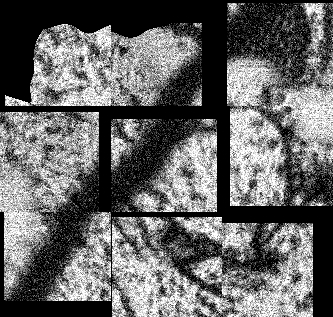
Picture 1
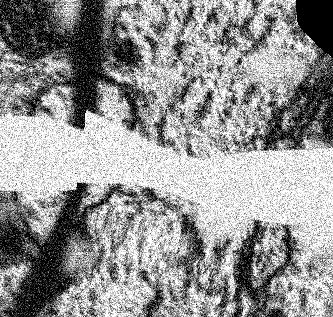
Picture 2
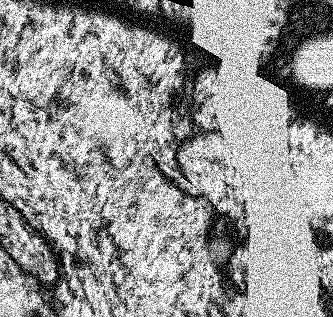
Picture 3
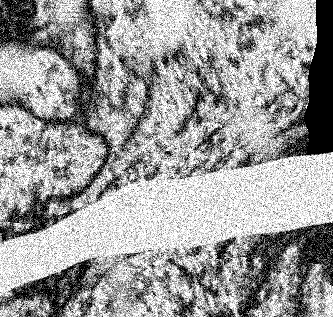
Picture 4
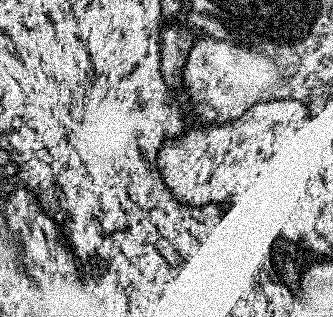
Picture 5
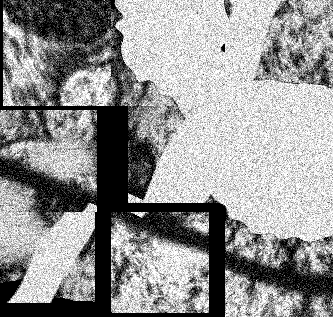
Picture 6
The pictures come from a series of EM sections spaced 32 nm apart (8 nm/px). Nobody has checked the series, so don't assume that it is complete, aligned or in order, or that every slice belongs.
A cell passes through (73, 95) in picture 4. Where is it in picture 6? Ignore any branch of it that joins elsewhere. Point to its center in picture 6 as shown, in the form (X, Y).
(94, 97)

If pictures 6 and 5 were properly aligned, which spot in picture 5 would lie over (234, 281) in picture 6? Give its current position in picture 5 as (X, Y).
(143, 282)

